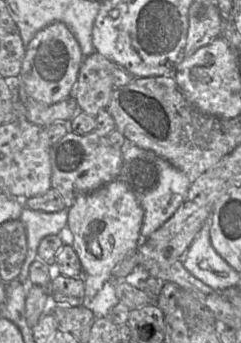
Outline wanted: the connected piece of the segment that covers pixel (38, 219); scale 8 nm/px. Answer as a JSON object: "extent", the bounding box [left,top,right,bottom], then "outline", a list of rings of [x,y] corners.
{"extent":[18,206,68,294],"outline":[[[25,206],[22,209],[20,220],[26,229],[27,254],[18,279],[23,284],[27,294],[34,286],[29,278],[29,268],[37,258],[39,244],[46,236],[60,234],[65,225],[67,225],[68,209],[47,213],[32,210]]]}

